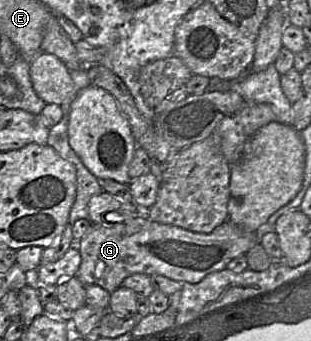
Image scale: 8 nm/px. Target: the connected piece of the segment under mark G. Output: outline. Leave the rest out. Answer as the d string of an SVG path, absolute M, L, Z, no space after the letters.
M146 216L122 217L118 222L92 224L83 237L75 243L81 255L76 277L84 285L98 285L112 293L122 286L125 278L136 273L161 275L178 282L196 284L206 275L221 271L235 257L245 255L256 243L257 232L248 232L241 226L226 220L210 233L193 232L181 227L149 220Z

